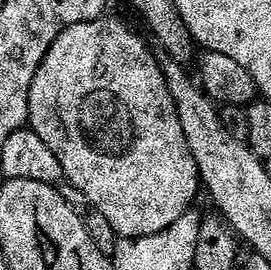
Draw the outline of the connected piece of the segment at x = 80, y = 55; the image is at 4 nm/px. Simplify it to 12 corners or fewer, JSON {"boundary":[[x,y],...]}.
{"boundary":[[121,20],[59,34],[28,127],[125,238],[190,211],[162,65]]}

